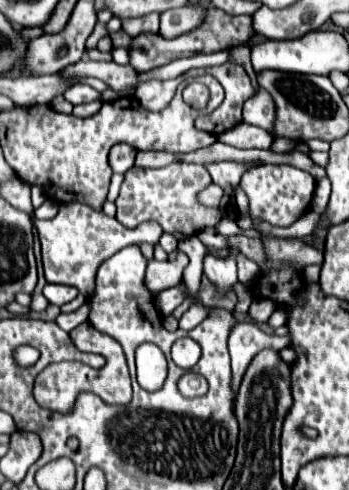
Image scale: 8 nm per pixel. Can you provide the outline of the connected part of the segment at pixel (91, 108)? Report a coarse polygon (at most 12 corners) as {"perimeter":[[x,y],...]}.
{"perimeter":[[99,100],[81,104],[73,108],[73,114],[87,118],[102,107]]}

